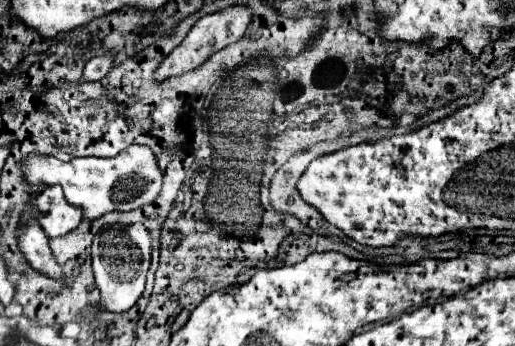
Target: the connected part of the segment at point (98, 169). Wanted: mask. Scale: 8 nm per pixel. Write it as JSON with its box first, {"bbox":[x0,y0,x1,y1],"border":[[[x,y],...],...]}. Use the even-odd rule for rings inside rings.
{"bbox":[21,144,163,220],"border":[[[133,144],[113,158],[73,158],[69,162],[31,152],[21,160],[21,180],[25,180],[29,188],[61,186],[65,198],[81,206],[87,220],[95,220],[109,210],[135,210],[147,206],[159,196],[163,186],[157,156],[143,144]]]}

